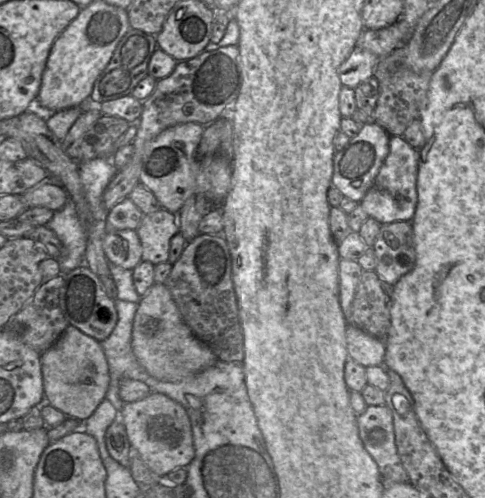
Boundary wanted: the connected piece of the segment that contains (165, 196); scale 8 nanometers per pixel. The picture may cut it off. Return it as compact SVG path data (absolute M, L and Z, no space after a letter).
M188 122L167 128L146 148L139 175L139 183L157 198L161 208L178 214L185 201L196 194L203 194L215 207L220 207L227 196L232 177L231 161L221 154L198 157L197 148L204 126Z

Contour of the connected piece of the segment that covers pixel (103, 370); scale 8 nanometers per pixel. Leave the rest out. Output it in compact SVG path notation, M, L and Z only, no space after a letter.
M72 325L41 354L41 369L45 401L67 417L84 421L105 399L110 374L103 348L99 341Z

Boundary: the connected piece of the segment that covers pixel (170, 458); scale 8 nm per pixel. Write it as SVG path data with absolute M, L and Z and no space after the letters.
M151 392L141 400L125 403L119 412L119 420L125 426L130 445L157 477L167 478L171 471L187 468L194 459L190 418L185 408L170 397Z

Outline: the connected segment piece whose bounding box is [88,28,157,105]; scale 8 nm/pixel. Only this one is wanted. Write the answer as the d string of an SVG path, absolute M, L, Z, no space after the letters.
M130 28L117 44L106 68L95 80L88 104L100 105L103 102L131 95L135 86L148 75L148 64L156 48L155 36Z

